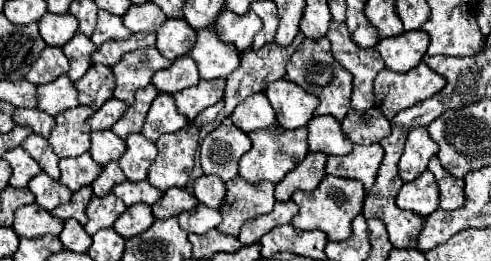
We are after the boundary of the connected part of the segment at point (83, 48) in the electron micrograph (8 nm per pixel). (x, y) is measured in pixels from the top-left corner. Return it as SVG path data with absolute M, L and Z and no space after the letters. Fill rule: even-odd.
M76 33L64 47L62 47L64 55L68 57L70 61L70 71L68 71L68 77L72 81L78 81L92 65L92 53L96 51L96 45L90 41L90 37L82 35L82 33Z

